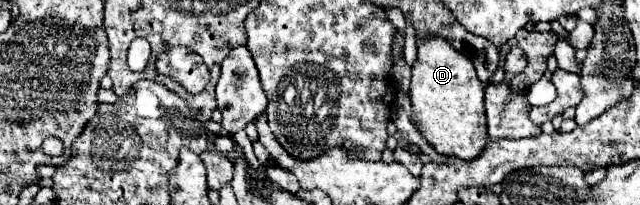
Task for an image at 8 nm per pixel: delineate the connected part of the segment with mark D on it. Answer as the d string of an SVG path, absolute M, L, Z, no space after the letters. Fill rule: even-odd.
M429 35L417 41L417 59L411 67L409 97L413 105L413 119L423 139L441 155L459 159L475 159L487 143L485 127L485 85L475 77L475 67L465 55L453 51L439 35Z

